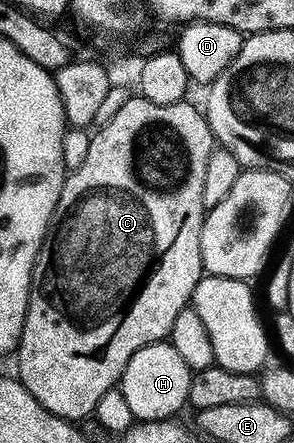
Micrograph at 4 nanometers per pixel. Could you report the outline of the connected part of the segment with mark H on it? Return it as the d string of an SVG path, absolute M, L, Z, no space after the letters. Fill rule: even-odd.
M152 342L147 344L147 348L139 348L139 352L135 352L131 360L127 360L127 368L123 372L119 388L123 392L123 400L127 400L131 407L134 419L143 422L164 422L177 416L181 409L186 409L193 376L194 371L189 369L189 365L183 361L183 356L175 352L170 342Z

